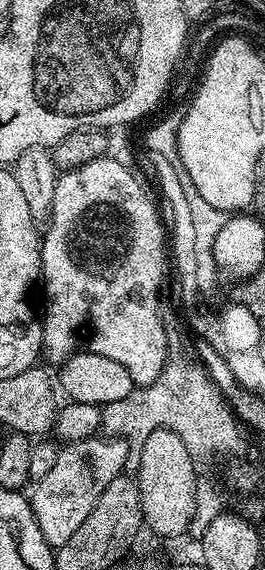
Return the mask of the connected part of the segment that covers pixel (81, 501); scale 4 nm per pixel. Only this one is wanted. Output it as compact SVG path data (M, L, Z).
M98 434L89 440L66 443L58 451L55 466L38 484L32 485L31 503L33 513L43 530L43 538L54 546L68 542L71 534L83 526L87 514L95 510L103 490L115 482L115 478L126 471L125 463L129 460L128 439L119 436Z

